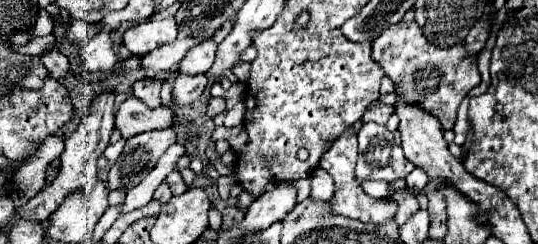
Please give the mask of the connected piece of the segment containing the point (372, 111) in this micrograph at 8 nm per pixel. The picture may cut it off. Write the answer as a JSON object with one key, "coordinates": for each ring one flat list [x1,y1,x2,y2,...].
{"coordinates":[[377,100,377,102,373,102,373,104,369,106,369,110,365,112,363,122,375,122,375,124,385,126,387,120,389,120,389,116,391,116,393,112,395,112,393,106,385,106,381,100]]}

